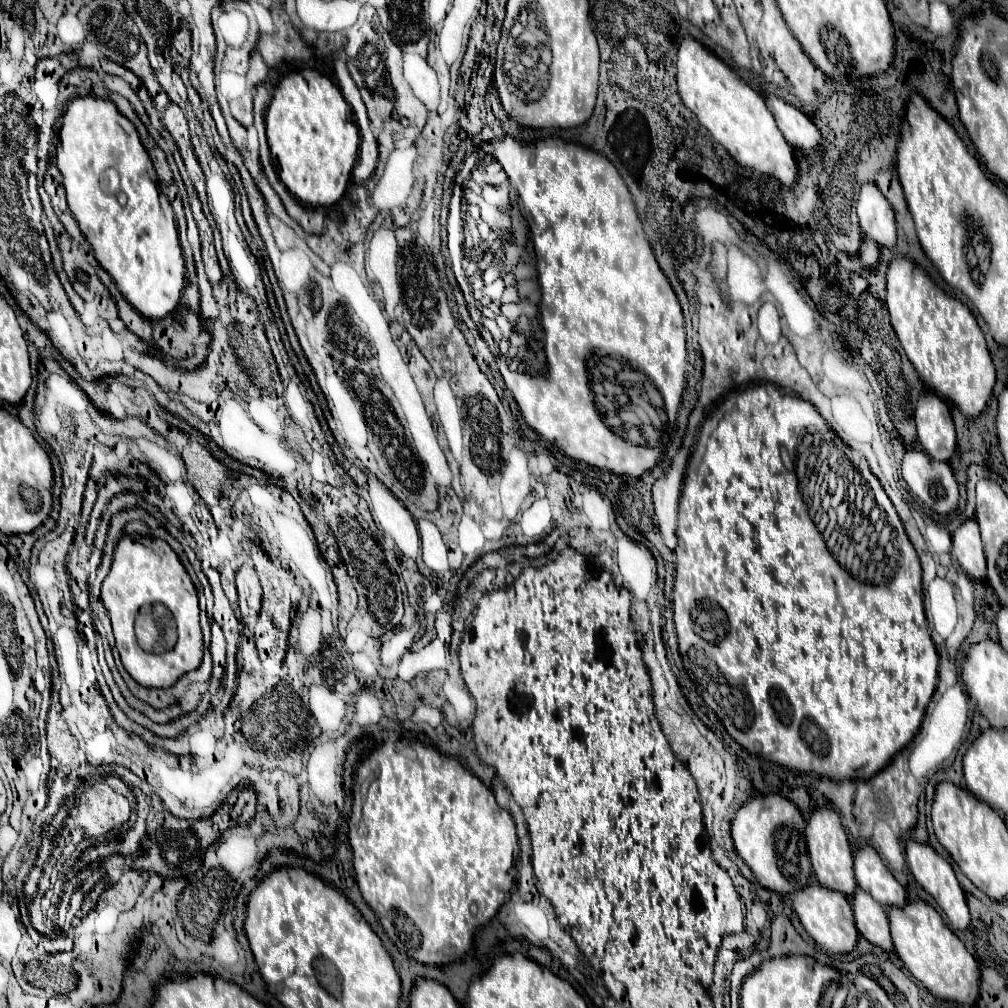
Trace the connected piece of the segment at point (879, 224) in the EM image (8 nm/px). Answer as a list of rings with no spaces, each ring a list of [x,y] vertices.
[[[863,184],[857,200],[857,214],[865,236],[873,238],[879,246],[895,246],[895,212],[875,184]]]

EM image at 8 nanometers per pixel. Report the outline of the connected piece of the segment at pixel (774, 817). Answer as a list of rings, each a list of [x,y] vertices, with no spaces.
[[[773,792],[755,796],[745,802],[731,822],[731,838],[737,854],[753,870],[761,886],[779,894],[789,894],[791,890],[805,888],[811,878],[811,862],[807,856],[803,830],[805,820],[797,806],[781,794]]]

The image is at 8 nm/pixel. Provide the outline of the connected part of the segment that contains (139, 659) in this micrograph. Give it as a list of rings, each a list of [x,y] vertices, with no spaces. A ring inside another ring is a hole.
[[[125,534],[115,544],[111,570],[101,586],[101,602],[111,618],[117,650],[125,670],[135,682],[149,688],[169,688],[179,676],[195,670],[203,658],[203,634],[199,628],[199,602],[197,590],[183,568],[179,556],[161,538],[149,538],[141,534]],[[147,602],[163,602],[177,620],[177,644],[165,654],[145,652],[133,634],[133,624],[139,608]]]

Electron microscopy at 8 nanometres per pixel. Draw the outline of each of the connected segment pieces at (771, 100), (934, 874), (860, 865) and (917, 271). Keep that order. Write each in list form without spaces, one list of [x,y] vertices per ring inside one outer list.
[[[767,94],[765,102],[767,108],[773,112],[779,130],[793,148],[813,150],[815,146],[823,146],[823,136],[807,114],[803,114],[801,110],[797,110],[795,106],[791,106],[775,94]]]
[[[915,840],[907,842],[905,852],[907,852],[907,866],[909,866],[911,874],[915,876],[915,880],[925,888],[925,892],[929,892],[935,898],[939,908],[947,914],[951,926],[955,930],[965,930],[969,926],[969,908],[967,908],[965,892],[959,886],[951,864],[943,856],[939,856],[929,844],[921,844],[921,842],[915,842]]]
[[[863,846],[855,854],[855,878],[857,884],[869,892],[883,906],[903,906],[905,890],[887,870],[873,846]]]
[[[893,258],[889,262],[885,302],[895,334],[921,380],[941,398],[959,406],[965,416],[979,416],[995,384],[995,366],[985,336],[971,310],[945,294],[911,258]]]

